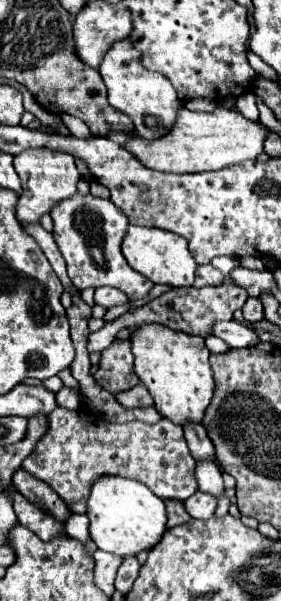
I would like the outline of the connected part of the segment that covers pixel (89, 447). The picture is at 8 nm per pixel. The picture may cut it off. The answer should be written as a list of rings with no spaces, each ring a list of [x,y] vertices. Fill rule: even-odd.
[[[57,408],[49,414],[49,432],[23,460],[23,468],[47,482],[75,514],[87,512],[91,486],[101,476],[123,476],[143,482],[161,500],[187,500],[197,492],[195,460],[183,438],[183,428],[165,418],[155,424],[109,422],[87,410]]]

